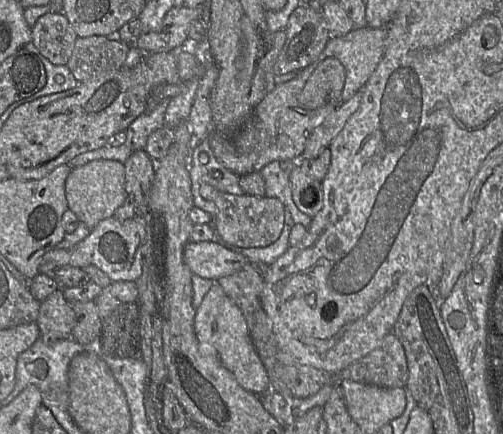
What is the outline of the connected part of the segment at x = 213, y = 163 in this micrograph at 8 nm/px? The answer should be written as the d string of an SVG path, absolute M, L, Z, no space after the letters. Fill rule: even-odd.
M208 138L204 139L191 152L189 173L194 207L209 213L212 218L216 215L217 207L213 201L206 200L201 196L200 187L203 183L213 186L220 192L234 195L245 194L239 185L240 176L228 170L218 161L209 145ZM202 152L208 154L207 164L201 164L198 159Z

